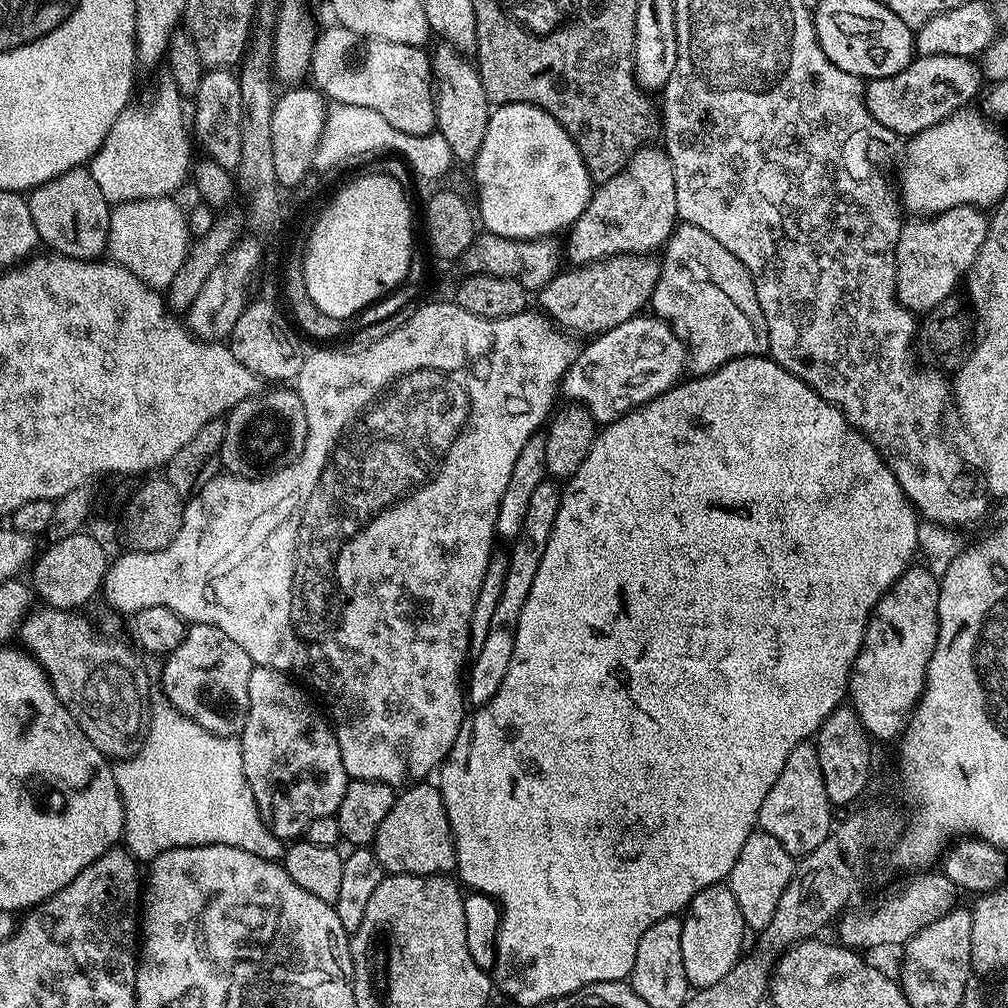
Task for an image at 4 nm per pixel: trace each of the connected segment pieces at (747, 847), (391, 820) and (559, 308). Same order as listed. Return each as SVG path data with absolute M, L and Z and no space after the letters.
M753 830L746 838L732 871L726 877L726 883L731 888L734 898L740 907L740 913L749 929L763 930L774 918L774 910L786 890L786 886L797 875L797 861L770 834Z
M435 783L411 785L397 795L390 814L382 818L374 841L374 851L385 873L398 876L439 876L456 867L456 847L452 841L446 806Z
M633 254L611 256L593 264L573 267L570 272L561 271L547 286L539 289L539 307L561 329L577 337L595 338L601 332L614 330L614 326L622 326L622 322L641 315L649 307L660 277L660 265L661 261L655 255Z

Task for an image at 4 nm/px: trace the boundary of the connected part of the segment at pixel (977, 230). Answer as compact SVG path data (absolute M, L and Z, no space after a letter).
M958 206L937 216L916 218L913 224L905 223L900 230L896 247L896 296L901 306L909 308L913 314L927 314L957 291L956 283L967 277L970 266L974 262L980 247L986 242L989 217L979 208Z

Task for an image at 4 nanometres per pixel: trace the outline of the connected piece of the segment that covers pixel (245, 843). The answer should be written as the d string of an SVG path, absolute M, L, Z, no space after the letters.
M156 698L148 717L148 737L129 760L119 761L114 768L118 794L124 803L123 847L137 861L150 862L158 854L175 848L193 848L207 844L234 846L263 860L283 861L285 841L277 838L260 818L260 811L250 790L242 766L242 746L232 736L215 736L177 712L169 700Z

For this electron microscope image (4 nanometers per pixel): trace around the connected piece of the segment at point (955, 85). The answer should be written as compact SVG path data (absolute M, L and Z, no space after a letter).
M917 55L906 70L902 70L893 76L887 76L881 80L867 81L864 89L864 104L886 130L895 132L897 137L907 138L917 136L922 130L930 130L930 126L938 126L946 118L954 113L967 109L968 104L980 92L980 80L982 81L982 68L975 59L967 56L937 56Z

